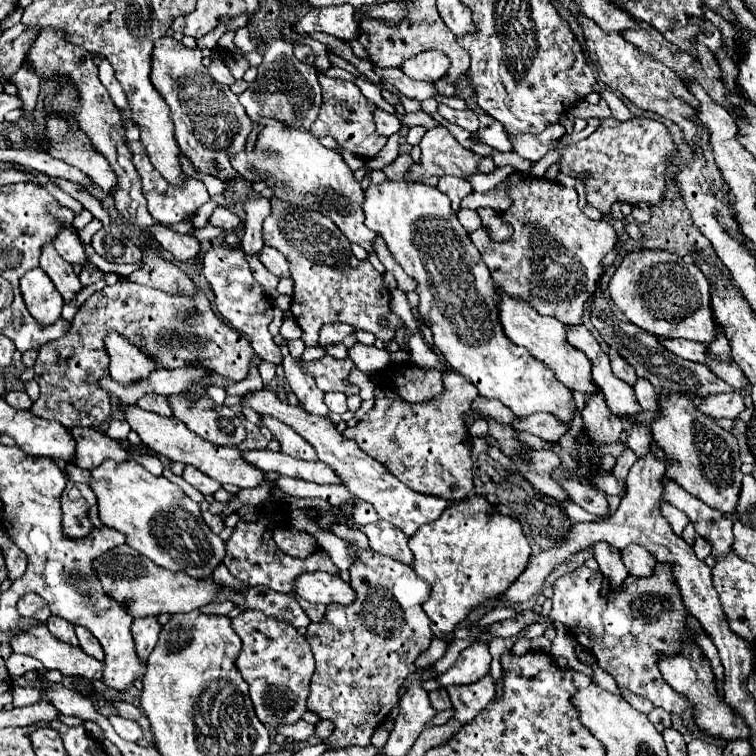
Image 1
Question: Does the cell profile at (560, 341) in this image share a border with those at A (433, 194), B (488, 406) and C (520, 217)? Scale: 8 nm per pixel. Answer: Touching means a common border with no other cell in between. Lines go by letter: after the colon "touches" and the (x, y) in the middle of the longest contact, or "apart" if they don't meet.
A: touches (527, 347)
B: apart
C: touches (531, 306)

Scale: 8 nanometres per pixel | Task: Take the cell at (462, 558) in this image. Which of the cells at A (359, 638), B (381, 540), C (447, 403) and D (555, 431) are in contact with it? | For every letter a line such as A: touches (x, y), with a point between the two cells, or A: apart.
A: touches (426, 600)
B: touches (410, 550)
C: touches (464, 499)
D: apart

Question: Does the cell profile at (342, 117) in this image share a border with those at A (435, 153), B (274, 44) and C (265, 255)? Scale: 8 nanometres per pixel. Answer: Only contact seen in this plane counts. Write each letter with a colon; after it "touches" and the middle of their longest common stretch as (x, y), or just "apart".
A: apart
B: touches (322, 99)
C: apart

